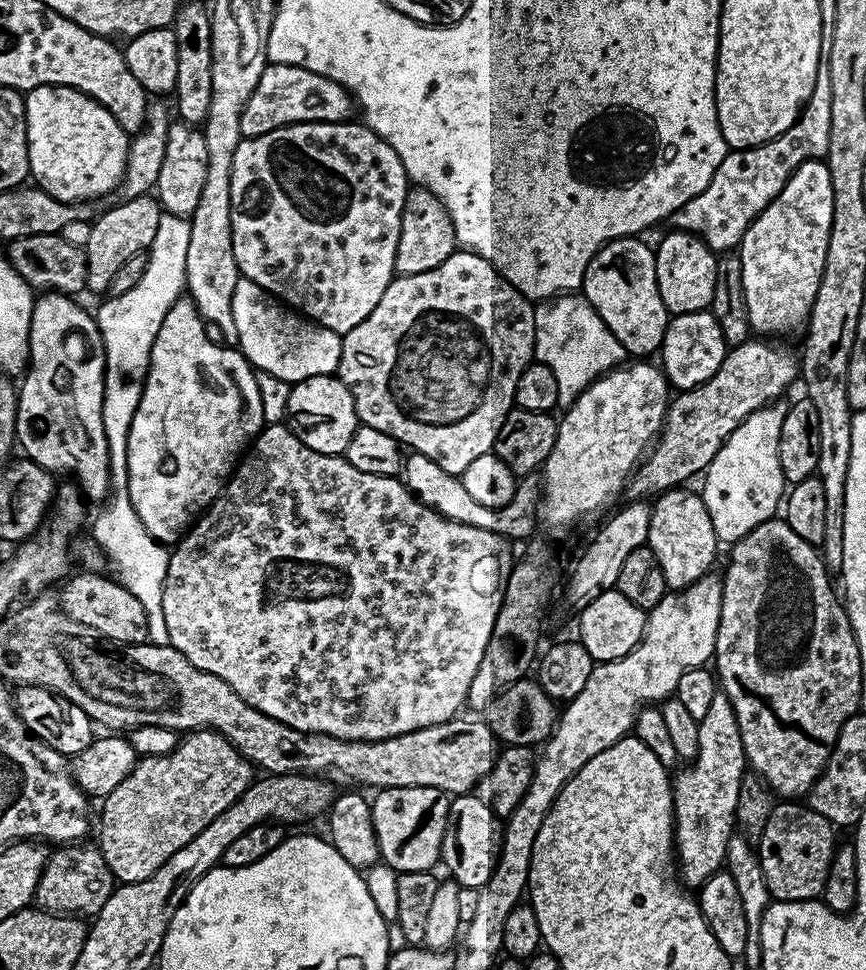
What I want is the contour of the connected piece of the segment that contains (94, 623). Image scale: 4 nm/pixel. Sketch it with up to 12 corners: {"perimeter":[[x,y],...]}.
{"perimeter":[[80,570],[62,611],[118,644],[147,644],[146,610],[119,580]]}

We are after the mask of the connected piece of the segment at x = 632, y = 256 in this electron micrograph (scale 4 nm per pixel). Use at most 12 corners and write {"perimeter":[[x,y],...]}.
{"perimeter":[[611,240],[582,295],[625,353],[659,353],[670,313],[653,245]]}

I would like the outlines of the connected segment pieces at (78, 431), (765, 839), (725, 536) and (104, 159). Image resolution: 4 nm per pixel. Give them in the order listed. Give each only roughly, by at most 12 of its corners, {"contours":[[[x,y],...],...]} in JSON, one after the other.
{"contours":[[[71,295],[35,297],[15,443],[89,501],[112,487],[104,343]],[[780,802],[758,841],[768,895],[823,897],[837,829]],[[787,407],[750,414],[703,473],[721,545],[773,519],[786,496]],[[76,88],[24,97],[31,179],[63,204],[117,191],[129,133]]]}

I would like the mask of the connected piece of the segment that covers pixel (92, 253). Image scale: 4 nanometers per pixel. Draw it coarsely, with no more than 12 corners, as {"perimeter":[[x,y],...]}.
{"perimeter":[[159,199],[120,200],[91,221],[89,293],[158,234]]}

